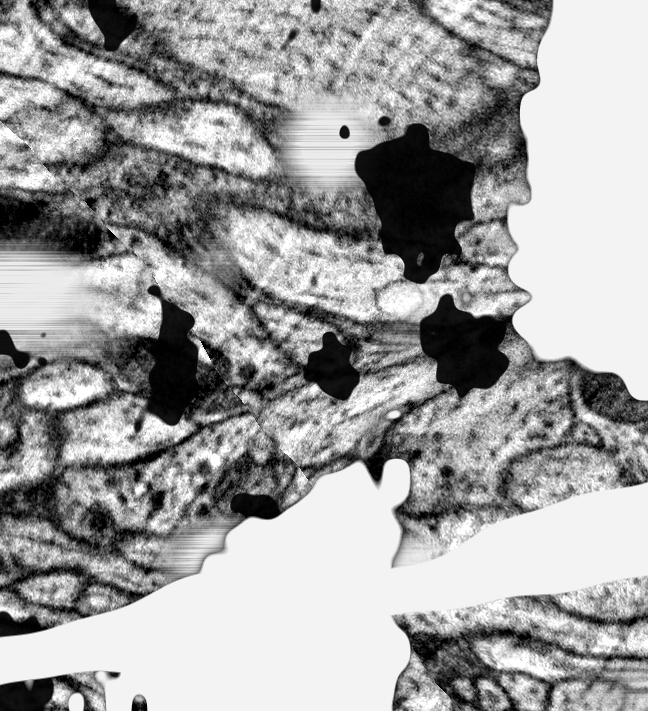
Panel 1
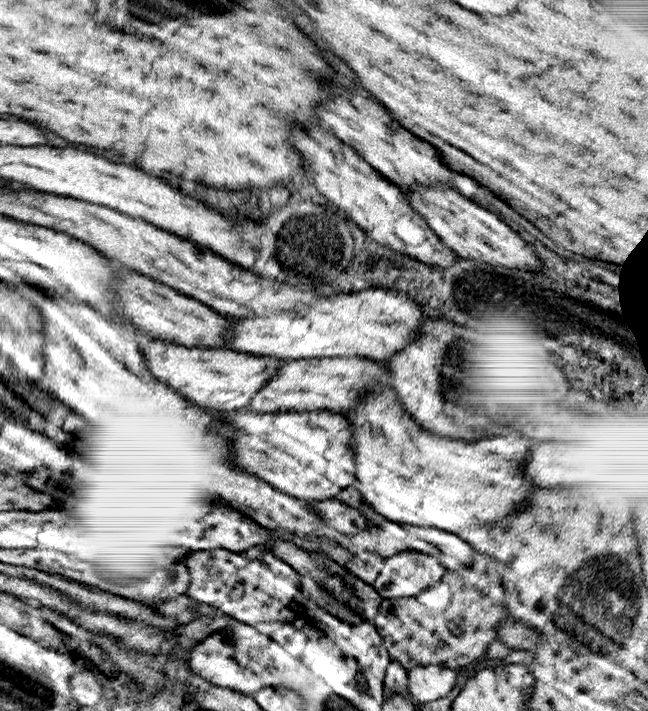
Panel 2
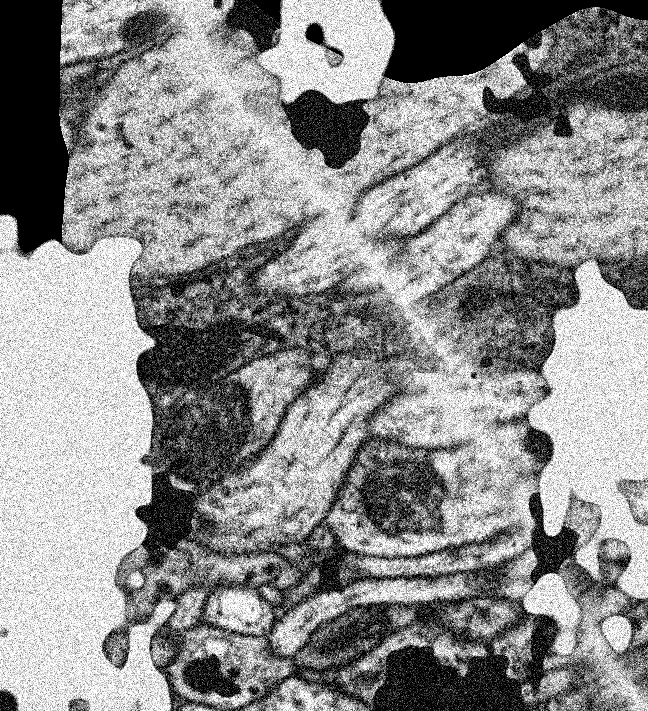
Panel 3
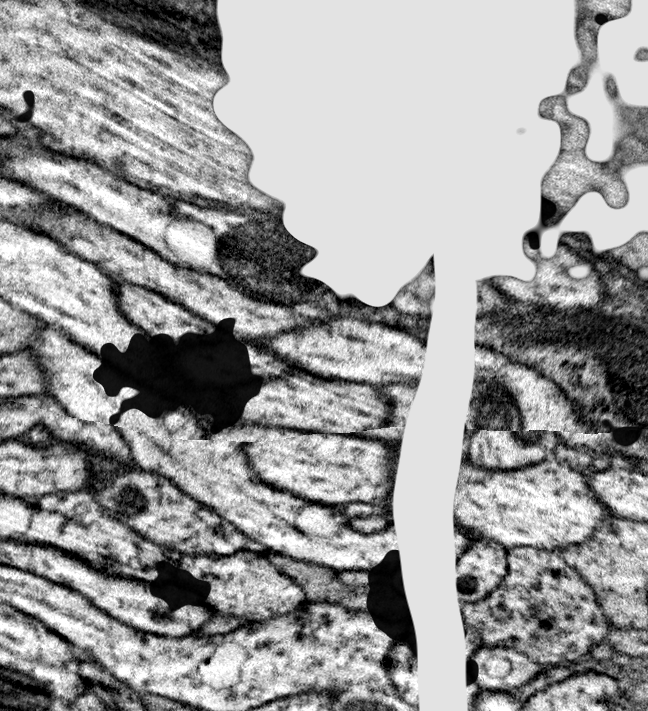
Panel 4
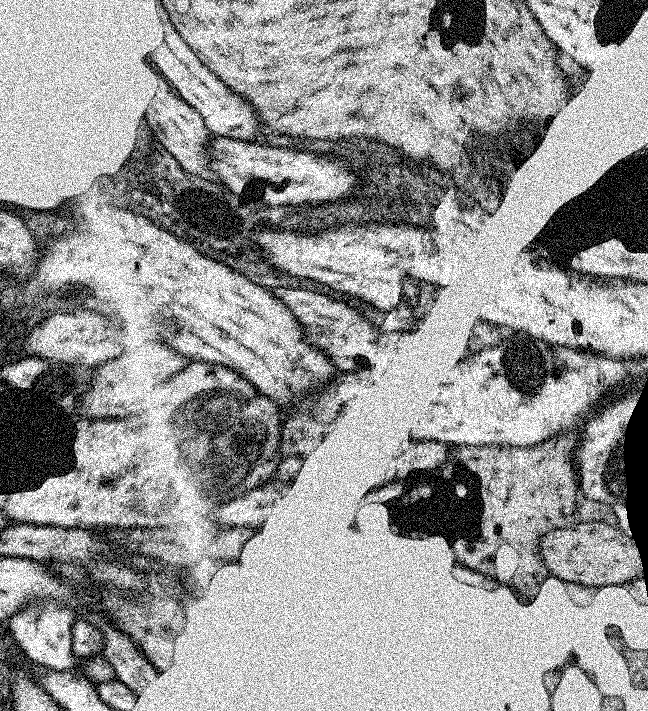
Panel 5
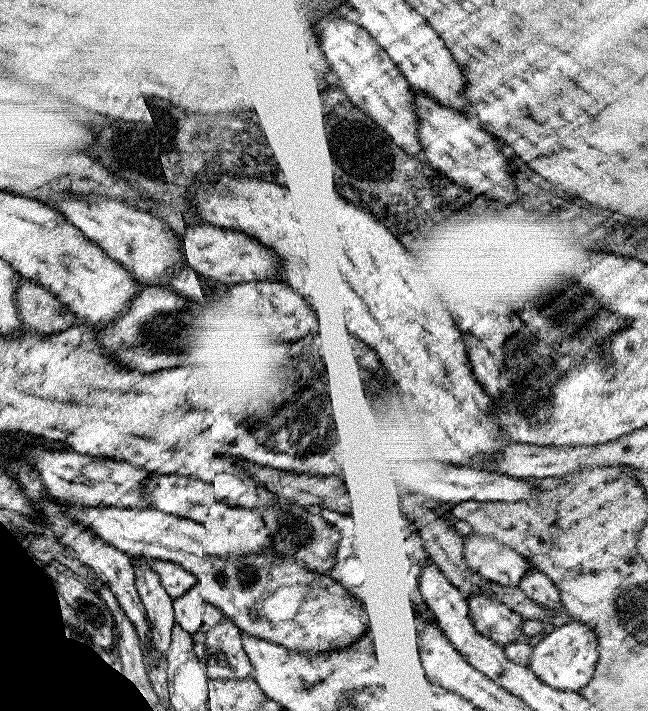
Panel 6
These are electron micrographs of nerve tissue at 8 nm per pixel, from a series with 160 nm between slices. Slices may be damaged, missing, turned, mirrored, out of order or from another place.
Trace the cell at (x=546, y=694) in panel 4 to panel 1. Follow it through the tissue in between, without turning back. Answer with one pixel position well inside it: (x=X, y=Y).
(x=581, y=710)

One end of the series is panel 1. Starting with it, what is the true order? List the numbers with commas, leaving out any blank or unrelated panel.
1, 5, 6, 3, 2, 4

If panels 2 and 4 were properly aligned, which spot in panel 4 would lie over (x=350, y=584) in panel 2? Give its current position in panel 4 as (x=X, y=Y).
(x=357, y=586)

